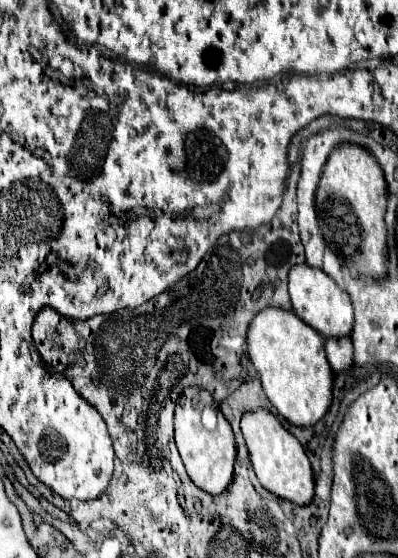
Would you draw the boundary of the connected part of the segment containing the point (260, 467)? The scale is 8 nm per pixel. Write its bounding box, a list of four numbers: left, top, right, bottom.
[241,410,315,506]

